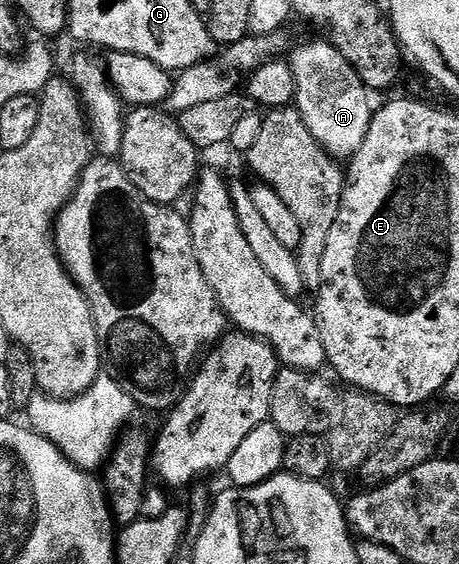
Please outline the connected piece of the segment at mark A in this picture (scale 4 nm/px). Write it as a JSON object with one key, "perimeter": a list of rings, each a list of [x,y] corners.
{"perimeter":[[[321,40],[306,41],[289,50],[294,101],[308,131],[312,131],[312,139],[316,139],[316,143],[320,143],[324,152],[335,161],[346,163],[360,151],[360,143],[364,143],[364,135],[368,135],[370,121],[374,118],[375,106],[370,105],[371,90],[366,88],[352,63],[348,63],[329,40]]]}

